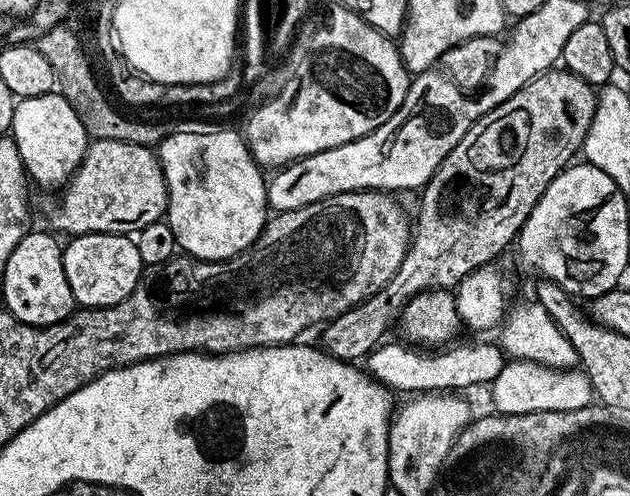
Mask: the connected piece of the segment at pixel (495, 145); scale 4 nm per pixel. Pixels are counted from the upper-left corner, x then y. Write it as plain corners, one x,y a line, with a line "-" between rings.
556,66
541,72
526,82
522,90
506,98
506,102
478,118
478,122
466,130
462,142
458,142
458,146
446,154
438,170
434,170
419,193
420,214
414,218
414,235
394,278
390,278
381,292
375,292
363,304
357,304
341,316
327,321
319,329
319,347
339,360
363,361
387,337
384,335
388,332
392,315
395,312
397,315
411,296
429,292
431,288
456,290
472,271
478,270
483,264
493,263
495,256
502,255
508,243
511,240
513,243
519,237
526,218
530,218
546,186
550,186
550,182
554,182
554,178
577,159
594,119
597,93
597,89
578,78
578,74

